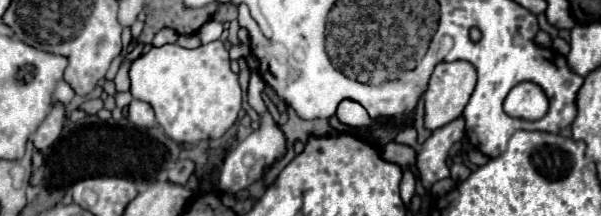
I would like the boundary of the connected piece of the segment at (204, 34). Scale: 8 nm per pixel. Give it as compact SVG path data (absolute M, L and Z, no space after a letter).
M209 19L209 21L197 31L197 37L199 37L203 43L209 43L209 41L213 41L213 39L219 39L221 31L223 31L223 25L221 25L219 21L215 21L215 19Z

